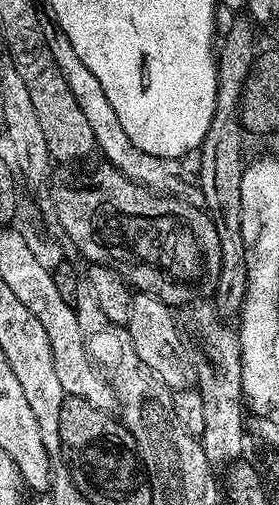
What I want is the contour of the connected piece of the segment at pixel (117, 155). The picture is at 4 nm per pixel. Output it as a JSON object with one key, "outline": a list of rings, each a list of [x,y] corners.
{"outline":[[[45,19],[41,22],[44,36],[47,37],[48,48],[51,49],[51,55],[55,57],[56,64],[59,65],[60,72],[63,77],[67,78],[67,85],[71,88],[71,93],[79,103],[79,107],[83,110],[83,115],[87,118],[88,125],[95,135],[97,148],[100,154],[104,154],[104,159],[110,166],[116,168],[117,171],[131,180],[134,180],[141,186],[148,187],[162,194],[170,194],[176,198],[183,198],[186,202],[193,206],[200,206],[201,193],[197,188],[197,176],[194,168],[185,163],[186,160],[175,158],[161,158],[154,154],[145,153],[143,149],[139,149],[131,141],[131,137],[127,135],[125,124],[121,118],[115,113],[111,103],[107,100],[107,95],[103,91],[102,85],[95,78],[95,73],[87,67],[76,56],[75,49],[71,46],[66,35],[58,29],[56,23],[52,20]]]}

